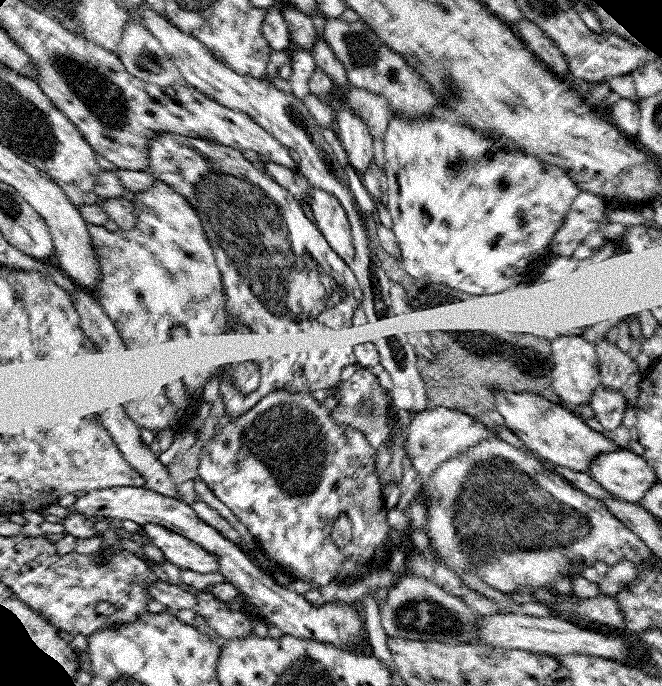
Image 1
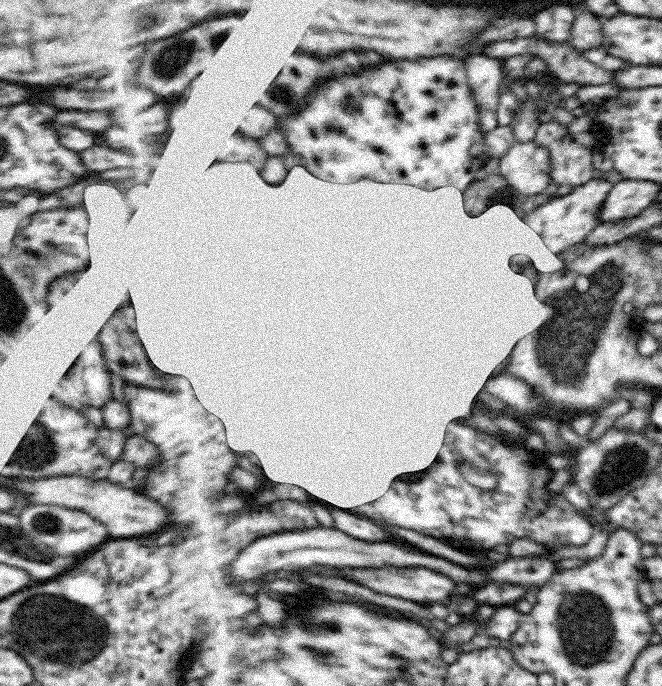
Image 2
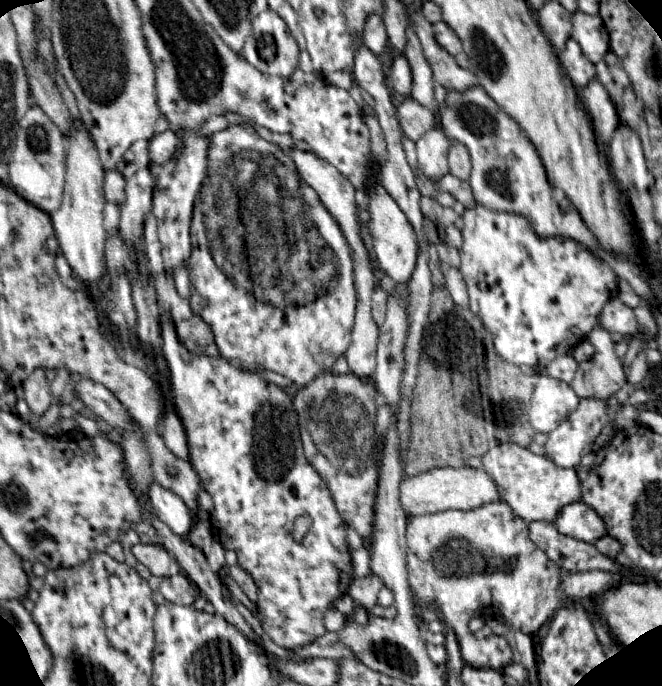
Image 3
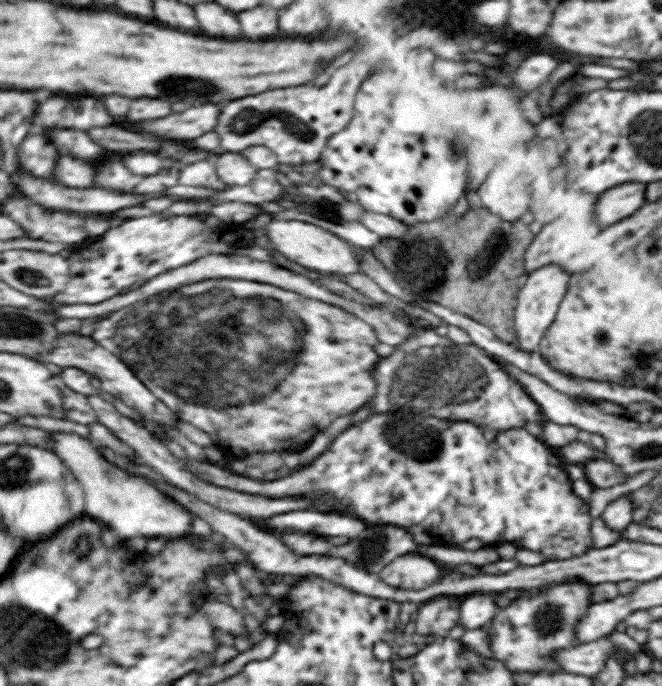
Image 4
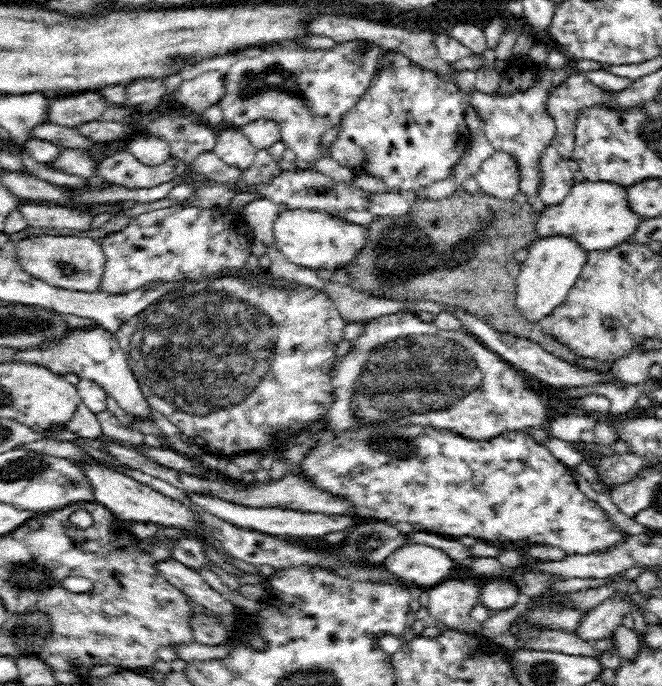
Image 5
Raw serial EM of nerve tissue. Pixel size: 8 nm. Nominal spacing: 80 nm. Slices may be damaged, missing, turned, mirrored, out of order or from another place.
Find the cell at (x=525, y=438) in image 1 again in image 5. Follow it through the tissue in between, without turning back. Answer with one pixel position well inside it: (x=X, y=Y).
(x=598, y=215)

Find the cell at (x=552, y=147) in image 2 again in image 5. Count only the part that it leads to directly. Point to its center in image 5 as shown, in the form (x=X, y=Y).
(x=557, y=181)

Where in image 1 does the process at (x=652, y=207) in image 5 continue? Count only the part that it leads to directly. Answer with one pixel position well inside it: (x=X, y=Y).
(x=626, y=475)

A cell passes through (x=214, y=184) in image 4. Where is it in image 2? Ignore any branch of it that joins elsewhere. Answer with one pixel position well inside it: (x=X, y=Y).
(x=154, y=121)

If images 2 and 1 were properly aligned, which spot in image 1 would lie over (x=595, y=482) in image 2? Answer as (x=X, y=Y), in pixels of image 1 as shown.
(x=412, y=614)

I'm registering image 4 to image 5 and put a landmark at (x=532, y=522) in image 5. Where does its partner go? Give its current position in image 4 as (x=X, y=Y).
(x=527, y=529)

